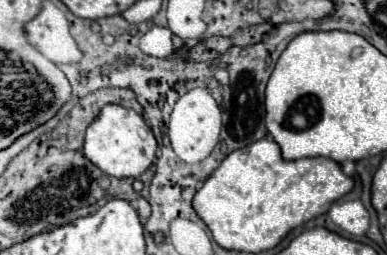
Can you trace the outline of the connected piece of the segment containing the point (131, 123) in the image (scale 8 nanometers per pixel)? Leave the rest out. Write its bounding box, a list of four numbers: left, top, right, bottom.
[84,103,158,177]

